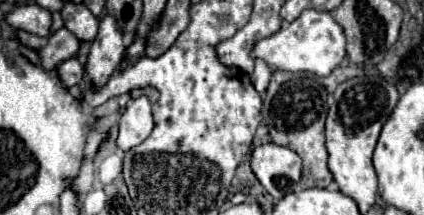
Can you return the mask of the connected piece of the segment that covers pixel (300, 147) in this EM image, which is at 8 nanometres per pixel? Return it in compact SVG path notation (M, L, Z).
M295 77L285 81L277 95L271 101L271 113L267 119L267 129L273 143L293 149L303 159L303 177L301 187L327 187L333 183L333 175L327 165L325 149L325 119L327 119L327 91L325 87L311 77Z

